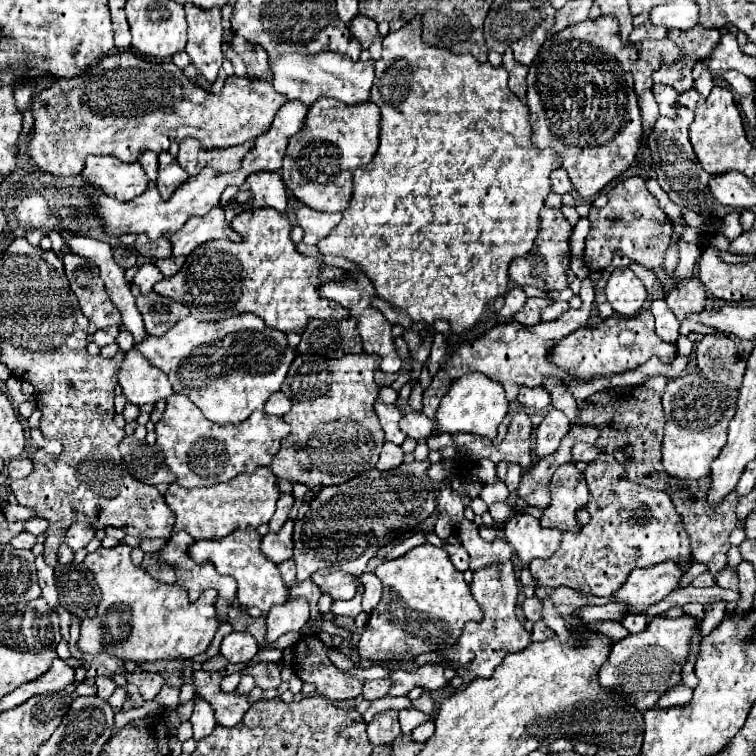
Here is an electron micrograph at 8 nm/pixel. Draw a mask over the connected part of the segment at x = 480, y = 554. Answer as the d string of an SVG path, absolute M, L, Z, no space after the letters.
M468 521L466 527L460 527L460 523L458 523L456 529L458 529L458 535L462 537L462 545L466 547L468 555L470 555L470 569L472 571L512 559L510 545L506 541L502 541L502 539L496 539L492 543L484 541L478 535L478 527L472 521Z

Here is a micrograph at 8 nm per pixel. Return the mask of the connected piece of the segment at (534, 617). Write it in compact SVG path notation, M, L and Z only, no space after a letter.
M530 597L530 599L524 599L522 603L522 611L524 611L524 617L532 623L540 621L542 619L542 601L538 597Z

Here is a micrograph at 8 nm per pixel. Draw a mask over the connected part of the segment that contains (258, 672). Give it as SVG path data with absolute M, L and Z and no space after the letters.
M248 663L242 671L242 675L254 677L256 685L260 689L276 689L280 681L280 663Z

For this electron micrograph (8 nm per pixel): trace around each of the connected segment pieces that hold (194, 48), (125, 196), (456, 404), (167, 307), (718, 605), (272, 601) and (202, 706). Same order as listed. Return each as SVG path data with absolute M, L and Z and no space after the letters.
M186 3L187 36L186 53L190 55L196 71L210 83L216 81L218 69L222 67L222 23L220 9L196 9Z
M90 157L82 173L118 201L130 201L148 189L148 177L138 161L124 163L116 157Z
M466 373L452 381L442 403L436 411L434 425L440 433L472 433L486 439L494 439L498 433L498 425L508 413L508 401L504 397L504 389L494 379L484 373Z
M148 293L148 295L138 295L136 297L136 307L144 319L144 327L148 335L162 335L166 333L176 321L186 317L190 311L184 305L178 305L176 301L162 297L158 293Z
M724 601L708 603L704 609L706 609L706 617L704 617L704 621L700 623L700 633L702 633L702 637L706 637L708 633L712 633L712 631L724 621L726 603L724 603Z
M236 529L234 533L222 537L222 539L204 539L190 545L188 555L194 563L202 565L206 561L214 563L218 573L232 575L238 581L238 603L242 607L258 607L260 611L270 611L272 605L282 605L288 601L290 591L282 583L280 571L274 561L266 559L260 553L260 535L252 529Z
M194 697L194 711L192 711L190 723L194 727L194 739L196 741L204 739L206 735L210 735L214 731L214 727L216 727L214 709L204 697Z

